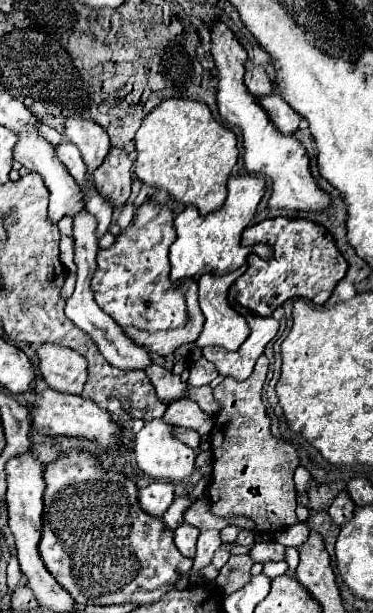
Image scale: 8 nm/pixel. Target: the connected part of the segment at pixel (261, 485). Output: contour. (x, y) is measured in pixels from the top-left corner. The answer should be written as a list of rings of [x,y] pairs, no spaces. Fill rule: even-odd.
[[[261,356],[253,374],[247,380],[227,376],[213,388],[221,412],[213,428],[213,476],[209,486],[211,512],[221,518],[247,516],[253,518],[261,534],[277,534],[279,530],[297,524],[295,514],[295,484],[293,472],[299,466],[299,452],[291,442],[277,440],[271,434],[271,420],[261,400],[263,384],[267,378],[269,360]]]

